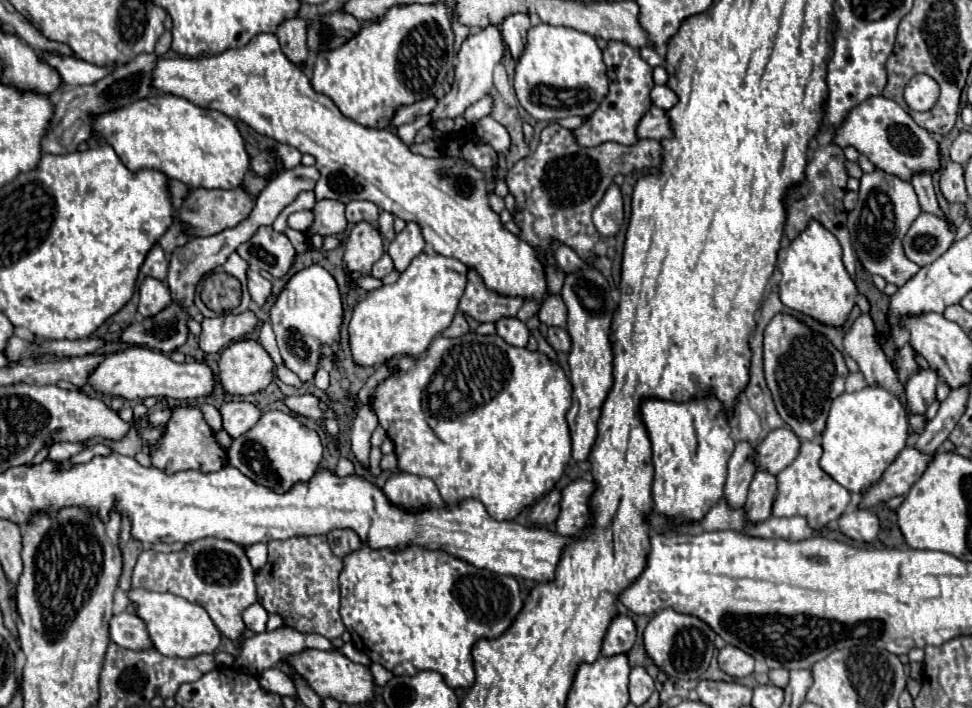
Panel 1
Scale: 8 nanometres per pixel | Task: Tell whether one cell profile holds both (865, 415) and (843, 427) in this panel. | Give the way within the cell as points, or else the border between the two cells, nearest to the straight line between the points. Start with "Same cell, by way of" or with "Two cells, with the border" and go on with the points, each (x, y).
Same cell, by way of (852, 425)

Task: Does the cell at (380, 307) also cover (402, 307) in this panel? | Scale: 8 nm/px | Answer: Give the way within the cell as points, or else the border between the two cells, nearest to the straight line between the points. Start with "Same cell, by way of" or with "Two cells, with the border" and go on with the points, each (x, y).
Same cell, by way of (391, 309)

